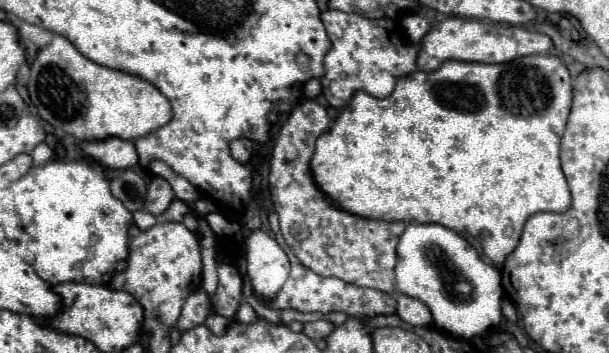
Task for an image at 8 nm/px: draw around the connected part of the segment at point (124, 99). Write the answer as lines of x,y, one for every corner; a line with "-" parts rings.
55,34
51,44
41,48
41,52
37,54
35,64
37,62
41,70
49,68
51,62
69,62
83,80
87,90
87,110
81,122
81,126
85,126
85,134
81,134
81,140
105,140
105,138
135,140
165,126
171,120
171,104
153,84
149,84
143,78
125,74
121,70
105,68
101,64
91,62
65,36

